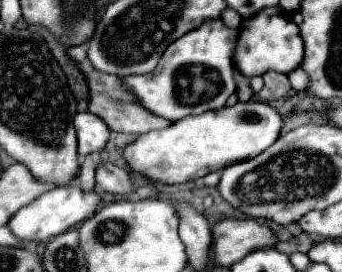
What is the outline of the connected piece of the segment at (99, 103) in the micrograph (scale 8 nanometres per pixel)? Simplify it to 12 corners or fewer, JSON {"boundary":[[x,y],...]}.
{"boundary":[[86,46],[66,54],[86,78],[88,112],[110,130],[144,134],[172,122],[154,118],[120,84],[94,70]]}

